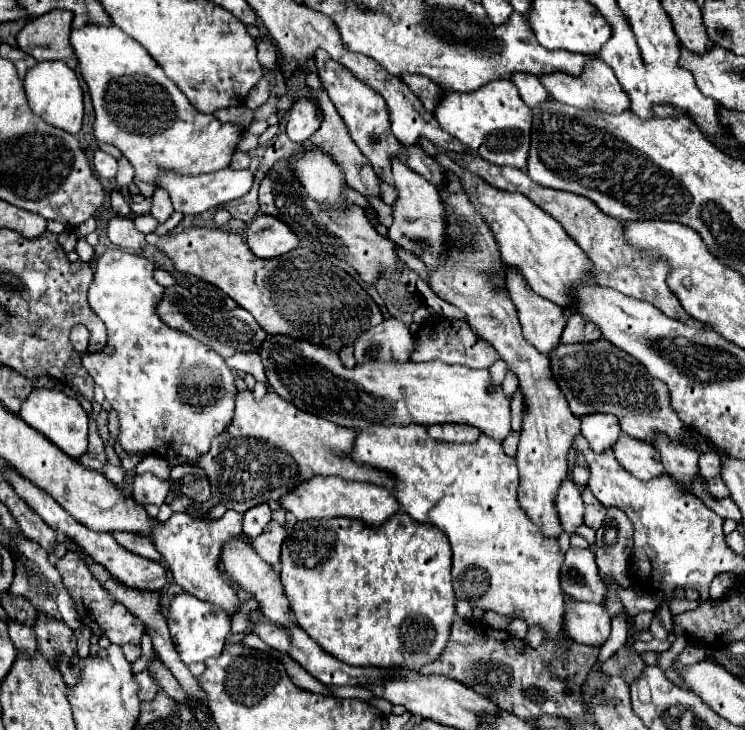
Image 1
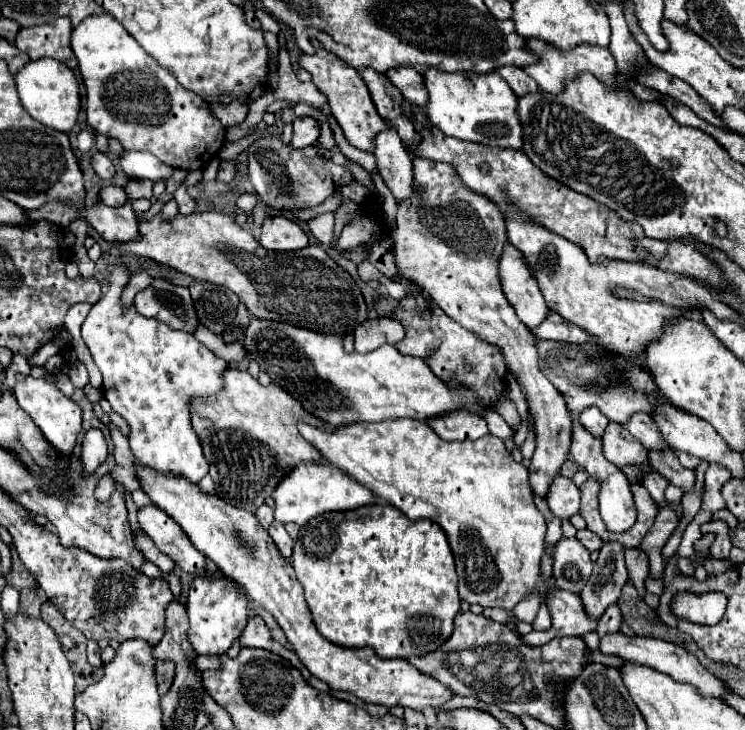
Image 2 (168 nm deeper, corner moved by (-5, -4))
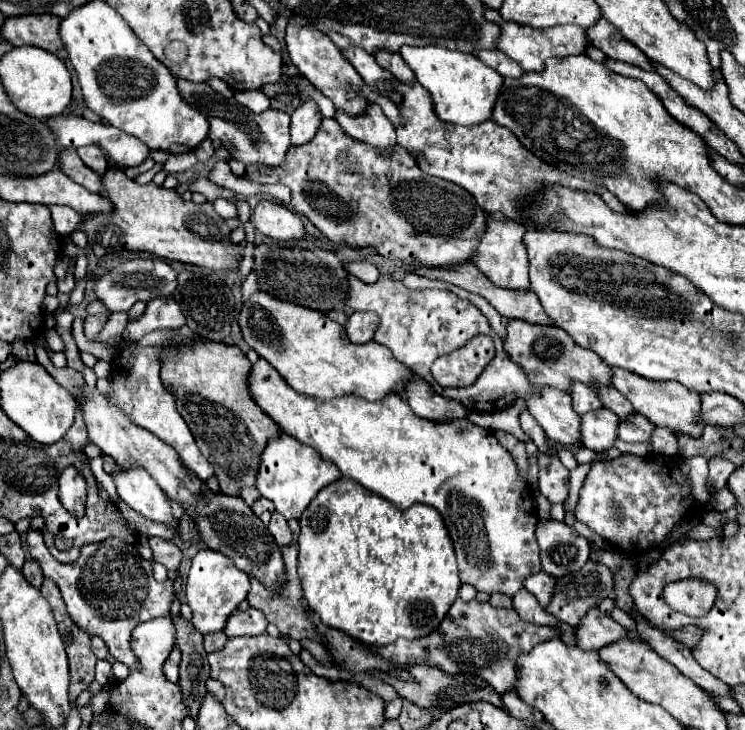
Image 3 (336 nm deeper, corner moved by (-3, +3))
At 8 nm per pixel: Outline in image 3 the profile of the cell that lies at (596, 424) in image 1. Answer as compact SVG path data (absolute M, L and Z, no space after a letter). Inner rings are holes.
M571 382L571 398L573 398L573 410L579 416L585 414L585 412L603 408L603 404L599 402L597 394L593 392L593 388L583 384L583 382Z

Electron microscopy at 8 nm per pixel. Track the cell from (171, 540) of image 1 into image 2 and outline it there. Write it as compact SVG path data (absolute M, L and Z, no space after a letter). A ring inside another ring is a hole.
M143 507L137 511L137 519L141 531L149 535L157 549L171 557L183 573L191 577L207 575L205 555L193 547L189 537L185 537L185 531L181 531L181 525L177 525L165 511L157 507Z

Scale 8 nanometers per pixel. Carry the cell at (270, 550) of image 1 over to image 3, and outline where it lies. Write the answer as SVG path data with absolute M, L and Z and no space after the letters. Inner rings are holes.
M273 512L273 516L271 516L269 532L273 534L273 538L275 538L275 542L277 542L279 546L293 542L293 538L291 538L291 528L289 528L287 520L285 520L283 516L279 516L277 512Z

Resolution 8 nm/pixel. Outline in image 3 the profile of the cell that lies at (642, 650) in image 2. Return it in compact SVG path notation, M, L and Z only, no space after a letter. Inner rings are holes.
M599 606L595 610L587 612L587 618L575 626L575 638L577 648L581 650L599 650L601 646L607 646L619 638L639 638L635 630L627 630L621 624L617 624L611 616L605 616L599 612Z

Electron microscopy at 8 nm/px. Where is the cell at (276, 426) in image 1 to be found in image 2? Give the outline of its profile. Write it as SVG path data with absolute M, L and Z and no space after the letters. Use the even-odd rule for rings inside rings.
M235 367L225 369L225 387L223 391L209 399L209 401L193 401L193 427L201 439L203 453L209 461L209 475L215 483L215 495L221 497L223 501L229 501L229 505L237 505L239 509L249 509L255 513L267 499L273 495L277 485L283 481L283 477L295 469L295 465L301 463L325 463L321 453L305 441L297 429L299 421L313 425L321 431L333 431L327 423L321 419L309 415L299 401L295 401L285 389L281 389L277 383L271 383L267 387L259 385L257 379L253 379L249 373L239 371Z

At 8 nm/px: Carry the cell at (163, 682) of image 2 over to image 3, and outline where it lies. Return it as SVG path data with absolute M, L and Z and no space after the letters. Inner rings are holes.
M175 648L175 650L171 652L171 656L167 658L165 666L163 666L163 674L165 674L167 680L171 680L171 682L177 682L177 680L179 680L179 660L181 660L181 650Z

